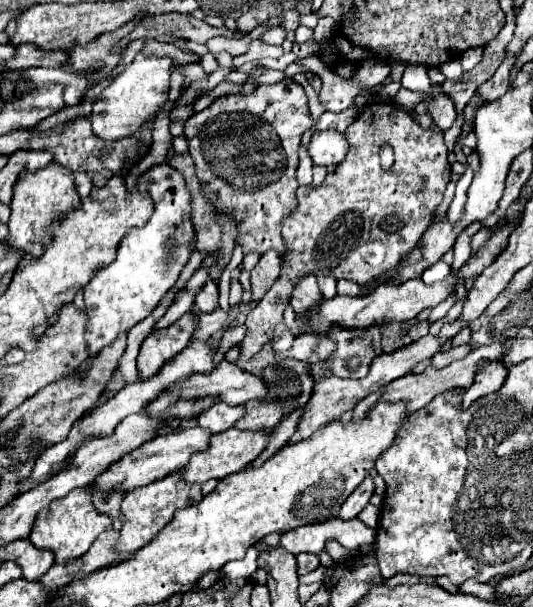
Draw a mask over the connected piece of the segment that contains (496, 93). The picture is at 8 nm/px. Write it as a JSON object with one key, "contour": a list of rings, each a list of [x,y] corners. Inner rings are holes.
{"contour":[[[507,54],[507,58],[501,62],[501,66],[497,68],[497,72],[493,74],[491,80],[487,80],[485,84],[481,84],[477,88],[477,92],[483,96],[483,100],[491,102],[495,98],[501,98],[501,94],[505,94],[511,86],[511,80],[509,80],[509,72],[515,64],[515,56],[513,54]]]}

